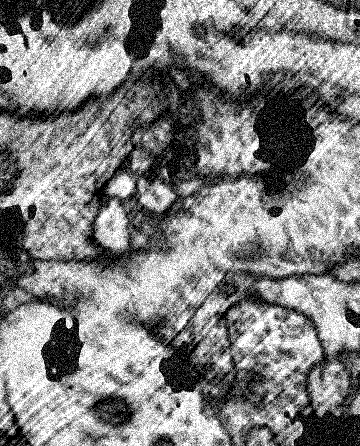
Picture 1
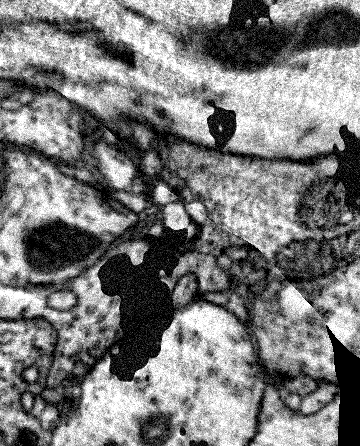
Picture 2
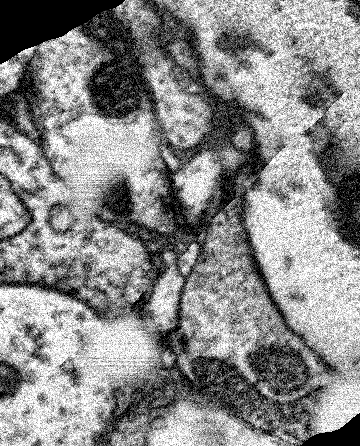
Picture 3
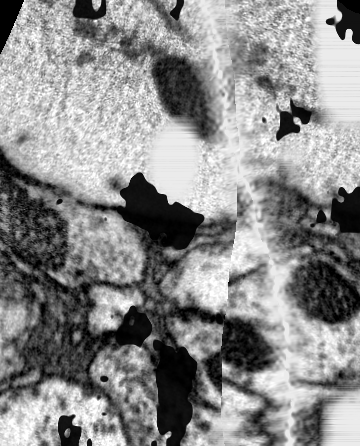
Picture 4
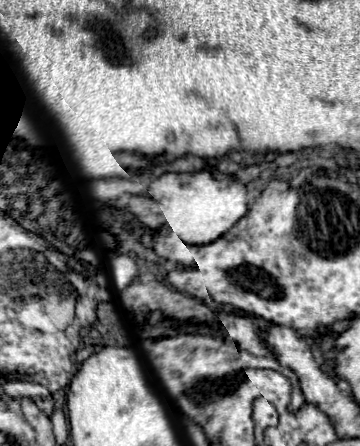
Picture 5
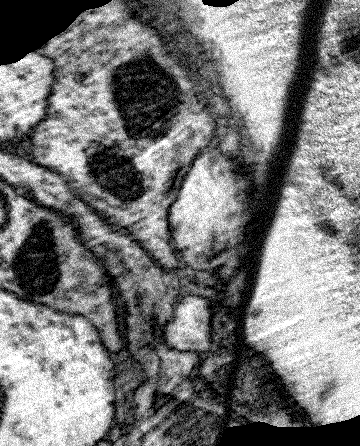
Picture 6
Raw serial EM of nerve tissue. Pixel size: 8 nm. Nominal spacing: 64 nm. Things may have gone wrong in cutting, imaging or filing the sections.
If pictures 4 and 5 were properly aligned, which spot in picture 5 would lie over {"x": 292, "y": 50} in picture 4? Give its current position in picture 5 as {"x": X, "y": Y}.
{"x": 197, "y": 0}

